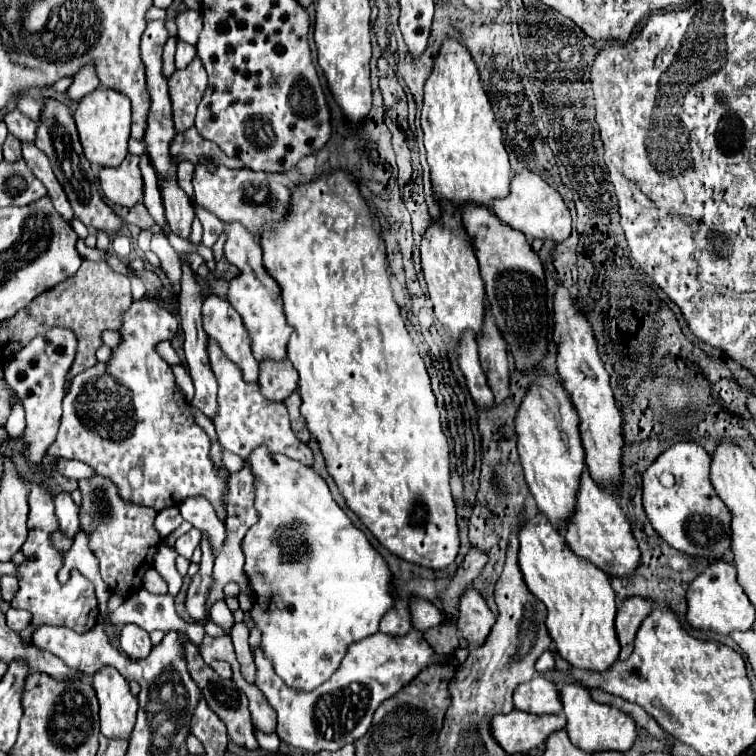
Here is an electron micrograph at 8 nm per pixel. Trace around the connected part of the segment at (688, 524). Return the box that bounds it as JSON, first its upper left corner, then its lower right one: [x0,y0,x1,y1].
[643,443,731,559]

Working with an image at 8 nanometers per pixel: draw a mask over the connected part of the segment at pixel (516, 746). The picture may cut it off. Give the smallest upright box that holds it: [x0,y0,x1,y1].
[493,709,565,755]

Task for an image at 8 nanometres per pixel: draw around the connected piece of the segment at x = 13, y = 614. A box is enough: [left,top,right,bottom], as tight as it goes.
[7,609,31,631]

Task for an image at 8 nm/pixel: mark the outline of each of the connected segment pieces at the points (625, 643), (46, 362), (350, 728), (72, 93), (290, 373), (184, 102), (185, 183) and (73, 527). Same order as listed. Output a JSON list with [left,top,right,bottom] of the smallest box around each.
[[615,597,651,659],[3,327,77,463],[253,629,441,755],[67,65,99,101],[259,359,297,401],[169,57,207,133],[177,161,193,197],[55,493,79,537]]

